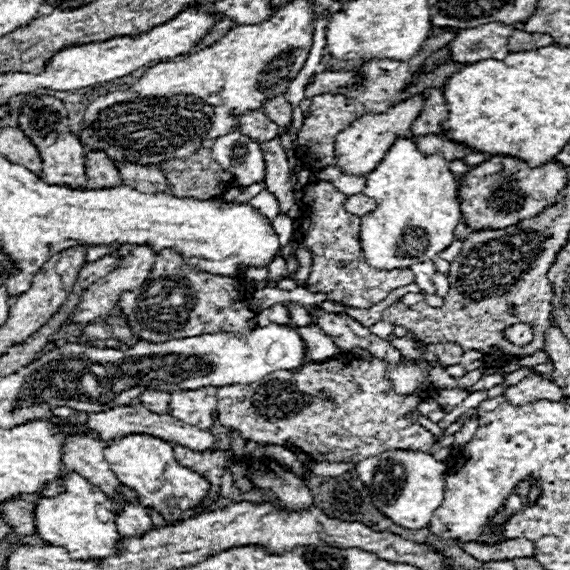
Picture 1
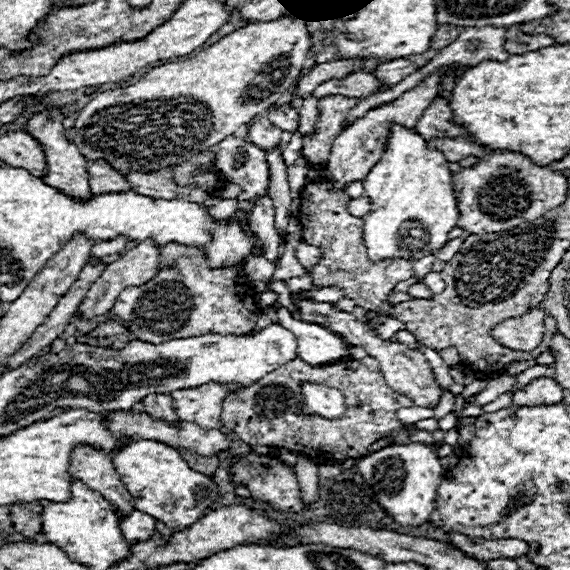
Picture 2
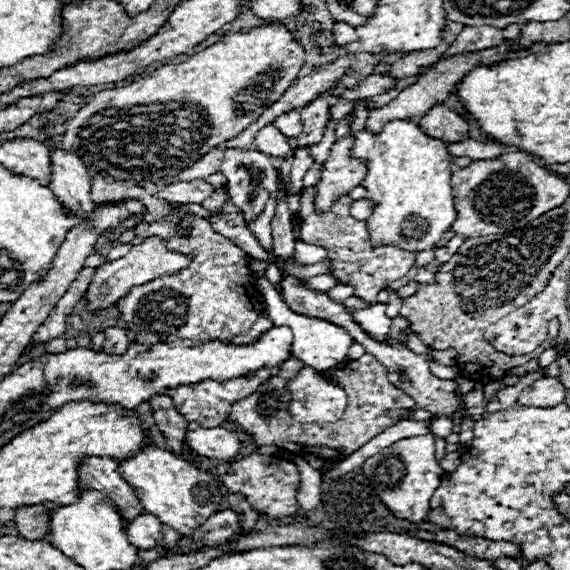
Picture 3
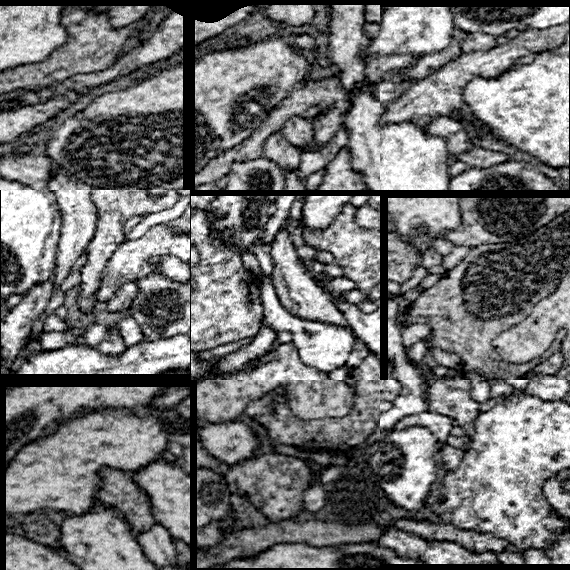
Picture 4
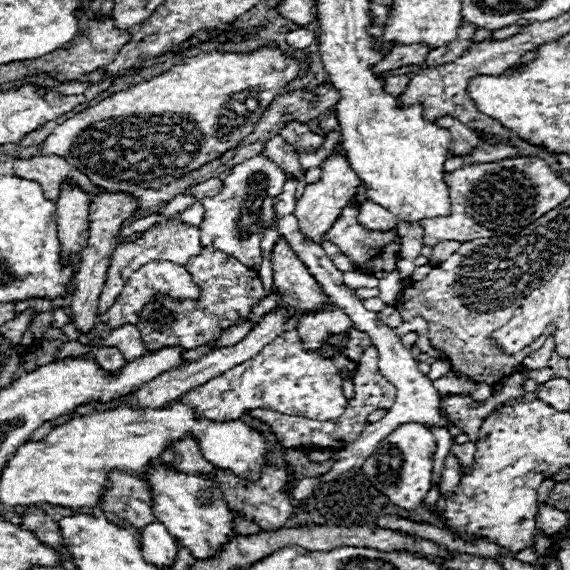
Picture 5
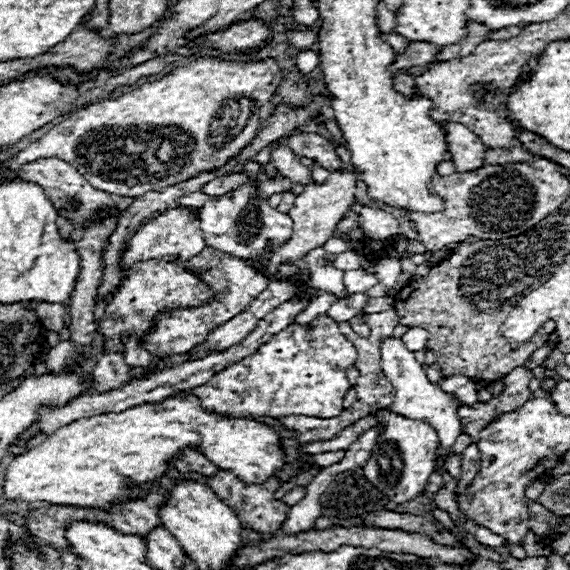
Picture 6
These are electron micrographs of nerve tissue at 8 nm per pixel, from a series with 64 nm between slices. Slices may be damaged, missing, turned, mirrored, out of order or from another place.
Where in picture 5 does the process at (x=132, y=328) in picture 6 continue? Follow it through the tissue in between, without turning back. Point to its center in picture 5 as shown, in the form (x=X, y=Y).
(x=156, y=278)

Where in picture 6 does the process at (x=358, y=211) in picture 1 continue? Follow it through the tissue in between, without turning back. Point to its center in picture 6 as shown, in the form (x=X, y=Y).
(x=376, y=224)

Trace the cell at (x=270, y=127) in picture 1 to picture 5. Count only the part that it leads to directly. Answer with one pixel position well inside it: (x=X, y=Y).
(x=278, y=150)

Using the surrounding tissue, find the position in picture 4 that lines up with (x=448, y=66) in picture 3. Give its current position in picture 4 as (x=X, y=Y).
(x=447, y=72)

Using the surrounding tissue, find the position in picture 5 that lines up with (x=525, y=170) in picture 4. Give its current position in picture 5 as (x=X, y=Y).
(x=526, y=164)

